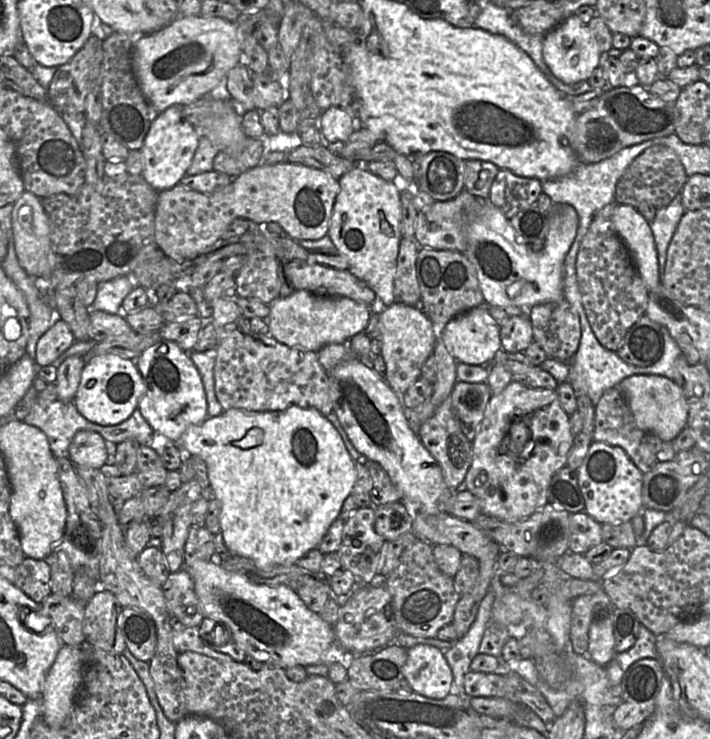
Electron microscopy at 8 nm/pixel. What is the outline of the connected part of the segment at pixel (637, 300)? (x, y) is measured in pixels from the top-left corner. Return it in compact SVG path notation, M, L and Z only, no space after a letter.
M595 219L577 256L577 280L585 312L599 343L617 352L628 330L643 316L648 292L612 220Z

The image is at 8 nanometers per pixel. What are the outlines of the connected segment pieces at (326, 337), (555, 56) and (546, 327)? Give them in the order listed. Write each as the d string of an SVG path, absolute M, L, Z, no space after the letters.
M296 289L290 296L275 298L270 304L267 318L269 334L277 341L296 349L317 352L323 346L332 343L348 343L356 334L365 330L371 317L370 307L344 296L326 296L308 290Z
M571 15L557 27L545 34L543 59L552 74L565 84L575 84L588 80L600 66L600 51L595 36L579 16Z
M564 298L536 304L529 309L533 340L547 355L568 362L576 354L581 339L581 324L574 307Z

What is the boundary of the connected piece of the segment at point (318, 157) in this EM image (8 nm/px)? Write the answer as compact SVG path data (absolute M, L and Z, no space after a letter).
M299 146L288 153L288 162L324 170L337 179L357 167L356 161L335 154L325 146Z

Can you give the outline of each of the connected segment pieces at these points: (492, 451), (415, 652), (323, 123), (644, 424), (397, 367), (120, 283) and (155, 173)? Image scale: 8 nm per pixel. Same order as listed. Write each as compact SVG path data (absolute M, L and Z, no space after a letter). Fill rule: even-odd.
M510 382L487 404L484 418L472 442L472 463L464 485L474 495L482 514L505 522L517 522L531 516L547 503L547 489L553 475L566 466L574 436L569 415L563 410L558 394L553 389L533 389ZM516 417L529 417L530 440L527 453L520 457L510 449L510 427Z
M427 644L407 650L403 676L414 692L431 699L448 696L453 684L453 673L443 650Z
M331 106L320 115L319 129L324 141L343 143L360 128L358 118L354 118L344 109Z
M634 375L613 388L623 395L641 430L672 442L687 426L690 403L675 381L659 375Z
M394 302L380 313L382 357L386 364L386 382L397 393L405 393L421 375L424 362L432 355L437 336L431 319L419 306Z
M128 275L99 282L97 295L91 309L107 312L109 314L122 314L122 302L134 287L135 282L132 277Z
M173 105L158 114L145 137L141 148L143 157L142 177L157 191L170 189L180 183L199 144L199 136L192 124L185 118L184 105Z

